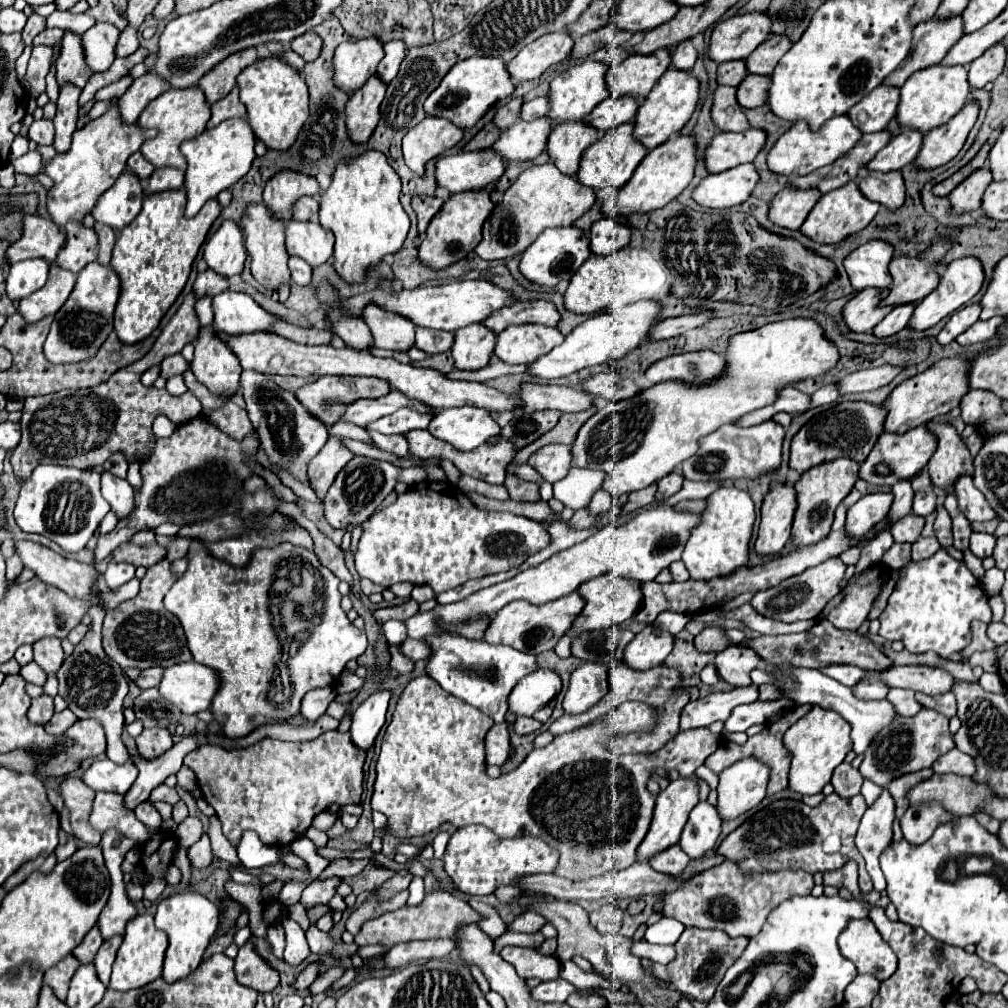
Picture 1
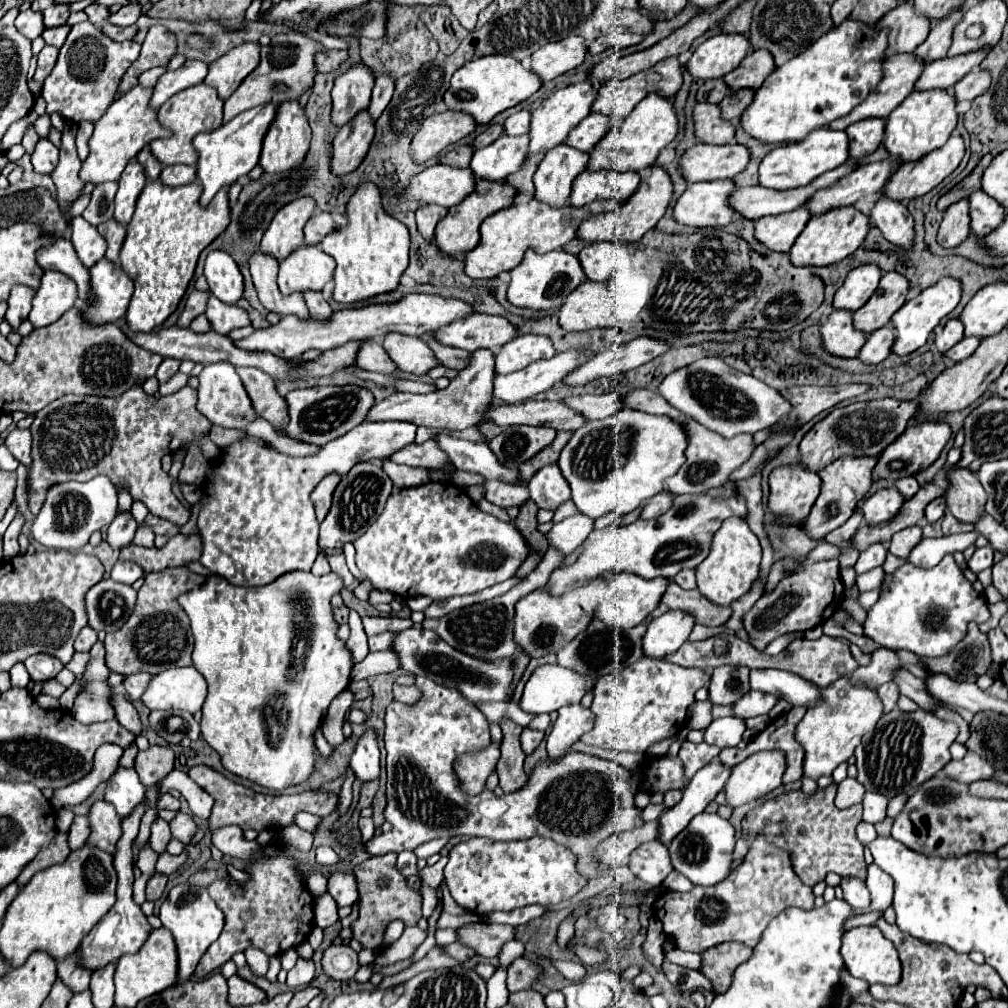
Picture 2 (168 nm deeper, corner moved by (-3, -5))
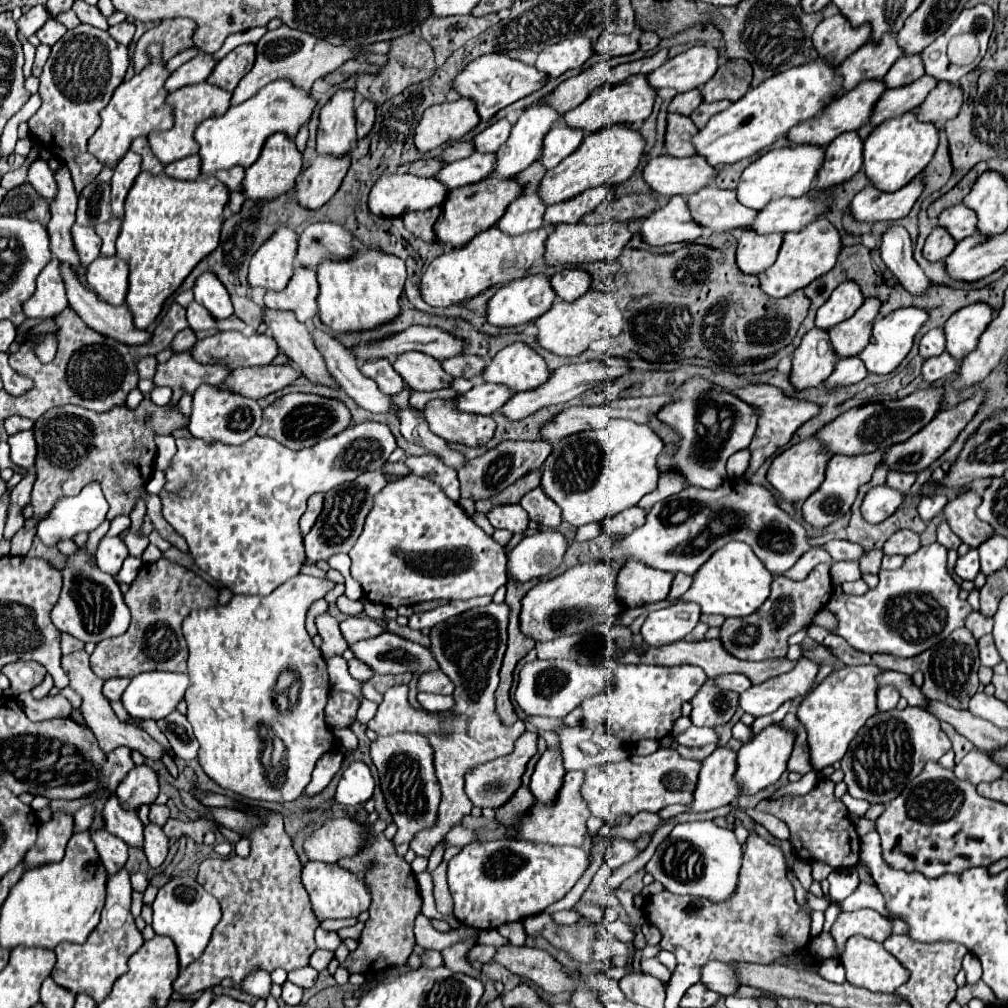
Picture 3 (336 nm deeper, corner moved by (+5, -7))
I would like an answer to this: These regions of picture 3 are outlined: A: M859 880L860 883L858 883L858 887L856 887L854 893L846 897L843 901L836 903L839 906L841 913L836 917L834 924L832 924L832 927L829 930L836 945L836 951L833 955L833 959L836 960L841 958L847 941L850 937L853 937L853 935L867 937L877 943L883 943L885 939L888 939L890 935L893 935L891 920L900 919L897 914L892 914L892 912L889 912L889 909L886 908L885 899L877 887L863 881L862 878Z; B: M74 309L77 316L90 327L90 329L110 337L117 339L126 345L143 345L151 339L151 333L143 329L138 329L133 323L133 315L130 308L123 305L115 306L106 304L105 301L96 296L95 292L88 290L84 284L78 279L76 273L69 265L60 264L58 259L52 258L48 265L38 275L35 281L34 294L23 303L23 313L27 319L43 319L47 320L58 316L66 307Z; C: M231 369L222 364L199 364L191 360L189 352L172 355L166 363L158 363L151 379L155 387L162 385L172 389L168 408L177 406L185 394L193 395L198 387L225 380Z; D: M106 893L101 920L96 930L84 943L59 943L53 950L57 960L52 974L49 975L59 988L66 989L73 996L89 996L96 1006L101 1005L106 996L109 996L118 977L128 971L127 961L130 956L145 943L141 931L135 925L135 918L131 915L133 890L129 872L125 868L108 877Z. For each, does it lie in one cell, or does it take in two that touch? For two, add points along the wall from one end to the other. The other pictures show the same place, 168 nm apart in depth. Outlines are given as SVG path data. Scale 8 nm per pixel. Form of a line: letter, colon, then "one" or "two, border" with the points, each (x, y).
A: two, border (841, 912), (860, 907), (869, 907), (890, 920)
B: two, border (61, 264), (60, 274), (69, 305)
C: one
D: one

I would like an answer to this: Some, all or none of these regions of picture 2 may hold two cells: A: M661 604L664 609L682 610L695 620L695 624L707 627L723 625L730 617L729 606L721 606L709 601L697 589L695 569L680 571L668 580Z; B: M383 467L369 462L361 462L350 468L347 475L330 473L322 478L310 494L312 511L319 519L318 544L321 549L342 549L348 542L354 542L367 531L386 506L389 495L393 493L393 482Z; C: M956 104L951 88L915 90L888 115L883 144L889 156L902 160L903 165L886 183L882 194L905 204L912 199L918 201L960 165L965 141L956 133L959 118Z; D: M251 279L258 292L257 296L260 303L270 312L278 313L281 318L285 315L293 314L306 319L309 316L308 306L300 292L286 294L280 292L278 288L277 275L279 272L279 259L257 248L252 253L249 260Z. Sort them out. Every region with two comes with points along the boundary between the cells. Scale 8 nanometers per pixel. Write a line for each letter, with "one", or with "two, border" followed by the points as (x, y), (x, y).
A: two, border (672, 578), (684, 589), (696, 588)
B: two, border (342, 476), (333, 490), (329, 510), (320, 522)
C: two, border (955, 130), (941, 146), (930, 150), (916, 160), (903, 162)
D: one

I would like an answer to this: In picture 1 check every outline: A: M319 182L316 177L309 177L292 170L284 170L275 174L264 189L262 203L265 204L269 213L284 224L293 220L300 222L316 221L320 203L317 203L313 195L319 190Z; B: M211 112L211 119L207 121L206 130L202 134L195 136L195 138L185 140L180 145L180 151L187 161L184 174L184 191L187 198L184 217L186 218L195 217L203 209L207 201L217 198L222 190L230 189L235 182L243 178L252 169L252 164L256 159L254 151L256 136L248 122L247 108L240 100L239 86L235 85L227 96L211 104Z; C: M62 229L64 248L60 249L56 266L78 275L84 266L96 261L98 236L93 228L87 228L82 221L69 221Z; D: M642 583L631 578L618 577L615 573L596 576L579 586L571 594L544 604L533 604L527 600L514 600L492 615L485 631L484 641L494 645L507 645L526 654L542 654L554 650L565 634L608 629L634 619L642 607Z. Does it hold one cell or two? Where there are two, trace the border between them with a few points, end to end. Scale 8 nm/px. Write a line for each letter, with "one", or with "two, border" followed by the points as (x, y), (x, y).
A: two, border (312, 197), (310, 195), (303, 195), (292, 206), (292, 218)
B: two, border (247, 119), (237, 116), (228, 117), (213, 127), (206, 129)
C: one
D: two, border (578, 590), (585, 603), (572, 622), (570, 631)

